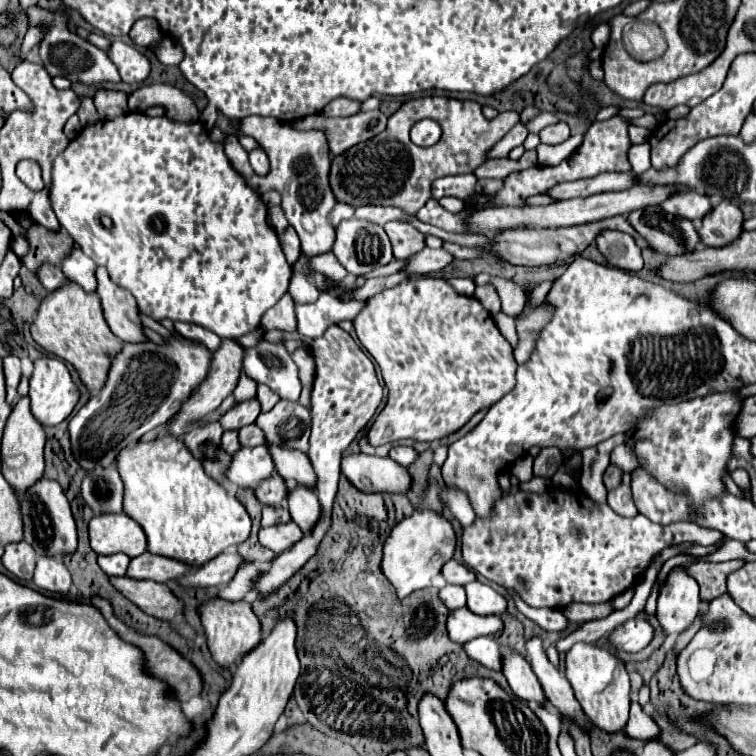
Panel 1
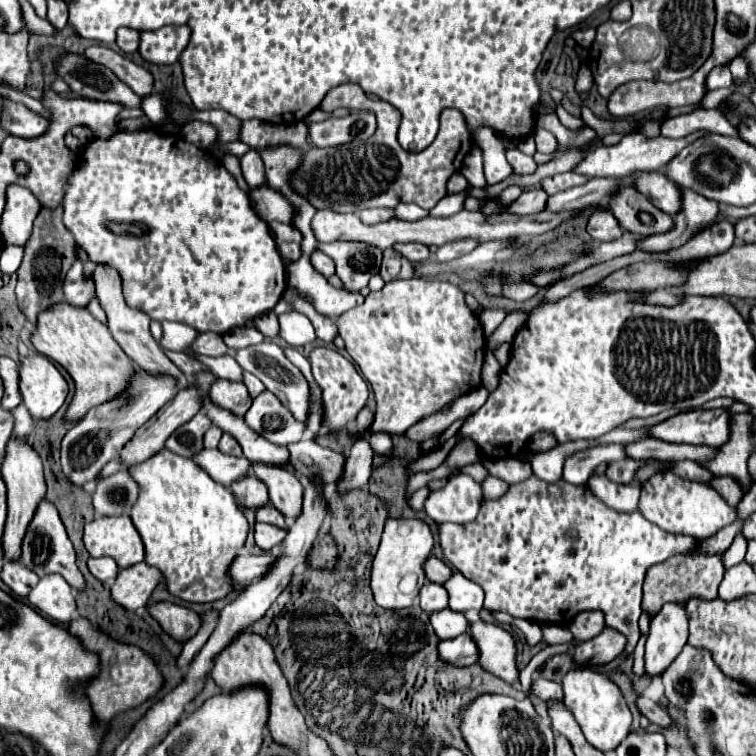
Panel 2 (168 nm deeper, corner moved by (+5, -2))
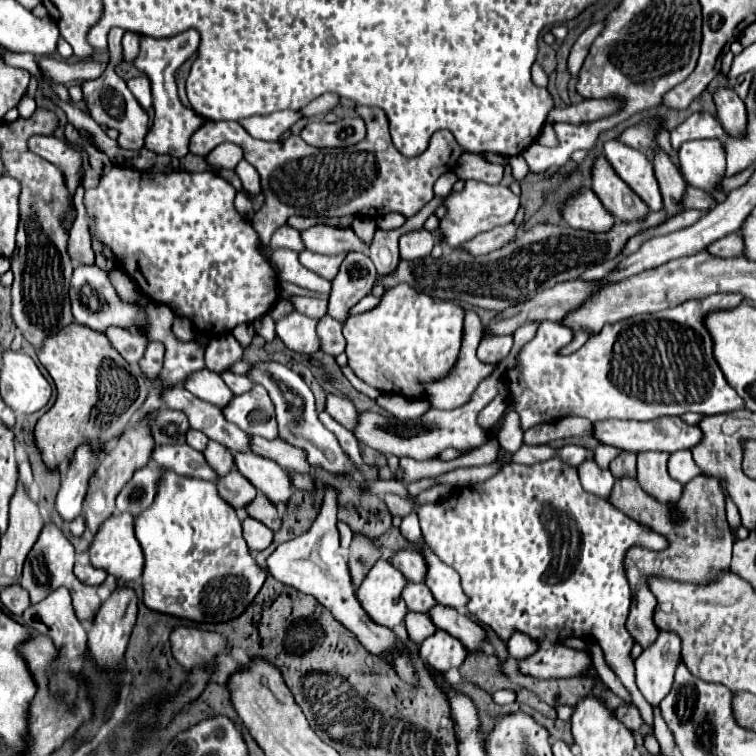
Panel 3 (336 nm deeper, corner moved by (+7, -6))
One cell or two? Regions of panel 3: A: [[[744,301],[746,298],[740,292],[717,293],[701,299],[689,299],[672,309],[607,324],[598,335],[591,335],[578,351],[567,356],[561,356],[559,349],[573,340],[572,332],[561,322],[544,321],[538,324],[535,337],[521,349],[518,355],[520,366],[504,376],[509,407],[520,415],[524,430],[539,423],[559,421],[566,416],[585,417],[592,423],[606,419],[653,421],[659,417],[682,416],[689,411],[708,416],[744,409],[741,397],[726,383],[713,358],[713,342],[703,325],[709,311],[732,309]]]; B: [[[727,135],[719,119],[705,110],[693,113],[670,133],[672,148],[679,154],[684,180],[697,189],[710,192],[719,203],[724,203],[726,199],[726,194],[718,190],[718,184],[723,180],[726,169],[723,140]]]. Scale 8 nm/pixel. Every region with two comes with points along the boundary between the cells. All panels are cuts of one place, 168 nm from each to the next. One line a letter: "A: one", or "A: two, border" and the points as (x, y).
A: one
B: two, border (722, 140), (719, 138), (692, 139), (685, 141), (678, 150)

